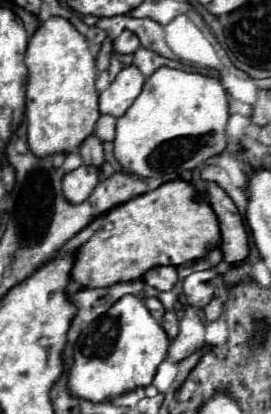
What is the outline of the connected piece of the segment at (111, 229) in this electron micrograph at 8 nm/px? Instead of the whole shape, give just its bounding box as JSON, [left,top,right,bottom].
[71,180,219,288]

